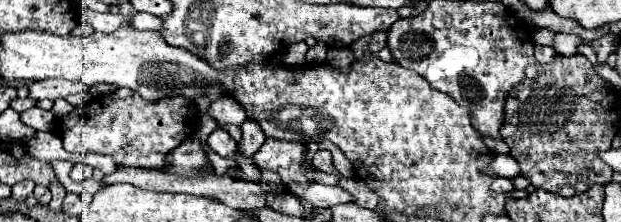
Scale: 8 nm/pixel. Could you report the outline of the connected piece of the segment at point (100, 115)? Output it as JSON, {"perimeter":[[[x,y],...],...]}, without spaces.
{"perimeter":[[[132,89],[96,97],[84,107],[72,109],[62,123],[62,141],[68,153],[102,153],[110,155],[116,165],[164,169],[166,155],[198,129],[198,109],[188,99],[160,99],[160,103],[144,101]]]}

